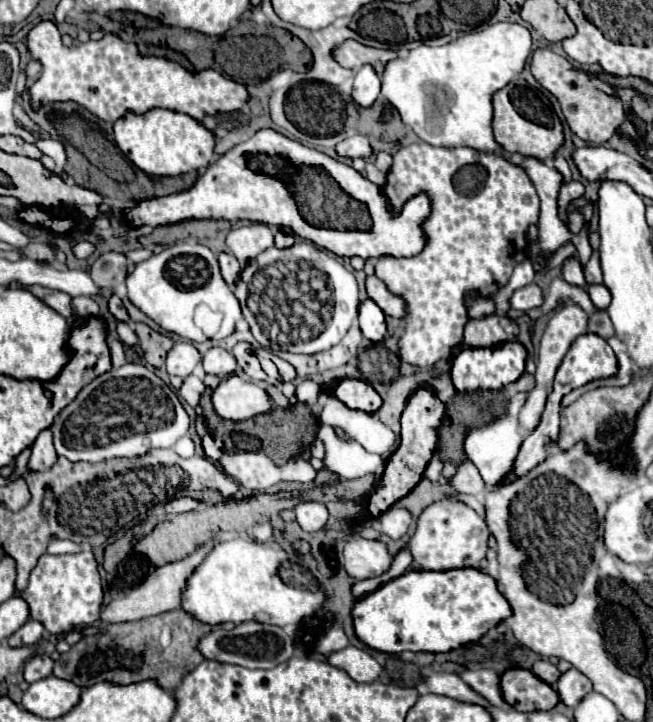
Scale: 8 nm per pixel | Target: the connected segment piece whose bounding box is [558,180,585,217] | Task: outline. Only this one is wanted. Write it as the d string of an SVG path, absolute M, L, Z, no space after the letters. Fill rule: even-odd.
M572 180L568 184L563 184L558 195L558 211L560 216L564 216L567 211L567 204L572 200L583 196L585 192L584 185L577 180Z

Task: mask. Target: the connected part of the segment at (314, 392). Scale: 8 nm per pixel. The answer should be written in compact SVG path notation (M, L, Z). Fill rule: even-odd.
M306 380L296 387L295 396L299 402L313 405L318 401L321 386L311 380Z

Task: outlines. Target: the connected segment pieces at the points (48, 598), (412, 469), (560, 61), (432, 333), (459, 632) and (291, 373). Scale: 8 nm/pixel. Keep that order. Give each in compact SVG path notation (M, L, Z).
M84 550L64 556L40 556L38 564L30 572L26 590L16 592L14 596L22 596L28 602L30 618L38 620L50 634L62 634L74 630L76 626L94 624L100 618L104 596L94 554Z
M420 388L416 390L408 404L406 410L402 414L402 442L398 446L398 450L390 456L390 460L384 466L384 472L380 474L380 478L374 484L374 490L368 494L366 498L366 514L368 516L380 516L384 514L392 504L396 504L400 498L404 498L422 478L422 472L436 448L436 430L442 422L444 416L444 404L434 396L434 392L430 388Z
M536 50L532 54L532 76L548 90L552 92L560 106L562 106L562 112L564 112L564 118L570 126L570 130L582 138L584 142L590 142L594 146L600 146L602 144L602 136L612 136L618 128L636 138L636 130L634 126L626 120L626 114L624 114L624 108L622 108L622 102L616 94L616 90L602 82L600 78L596 78L594 74L588 74L588 72L576 72L570 62L558 54L554 54L552 50Z
M426 142L402 146L394 154L394 164L382 192L396 210L400 210L404 200L418 192L426 192L432 198L432 214L424 222L424 232L428 236L426 248L414 258L384 256L378 258L376 264L376 276L392 294L402 296L408 302L404 334L398 342L400 356L412 366L428 368L440 358L454 356L456 344L462 342L462 330L470 320L462 302L464 292L472 292L482 298L492 296L508 282L514 266L528 258L526 230L538 220L540 200L534 192L534 184L530 184L530 178L520 164L492 152L478 152L474 148L438 148Z
M474 568L448 572L420 570L406 572L356 600L352 606L352 624L356 638L378 652L450 652L462 644L480 640L510 614L510 604L488 574Z
M272 356L272 362L276 364L276 368L278 368L278 372L280 372L280 378L282 378L284 382L292 382L292 380L296 378L296 370L294 370L292 364L288 364L286 360L282 360L282 358L278 358L278 356Z

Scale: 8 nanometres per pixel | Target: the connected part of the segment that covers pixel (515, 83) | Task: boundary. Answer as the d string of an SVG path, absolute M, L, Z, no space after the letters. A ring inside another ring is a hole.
M524 78L512 80L508 86L504 86L494 96L494 138L496 142L510 154L520 154L524 158L536 158L536 160L552 160L556 156L558 146L564 144L564 132L558 116L554 114L550 102L542 98ZM526 114L534 114L532 118ZM534 120L546 120L546 124L538 124Z

